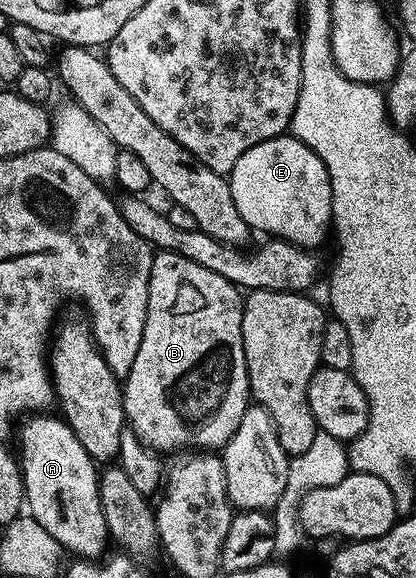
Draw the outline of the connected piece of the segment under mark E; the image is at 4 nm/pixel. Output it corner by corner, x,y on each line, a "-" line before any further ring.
292,134
265,137
248,147
235,161
227,178
231,197
235,197
235,206
238,207
242,217
249,222
250,228
262,227
263,230
270,231
270,236
280,237
282,240
298,245
321,243
328,235
330,238
333,211
328,169
324,161
308,145
293,138

